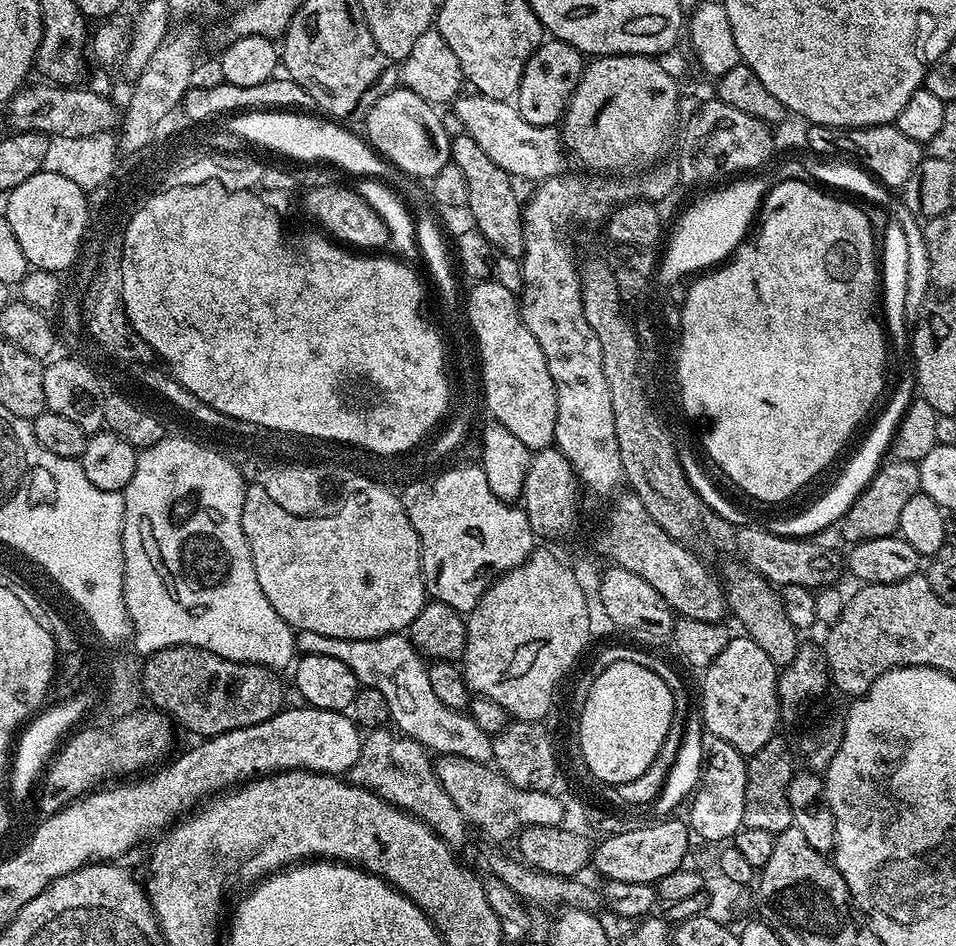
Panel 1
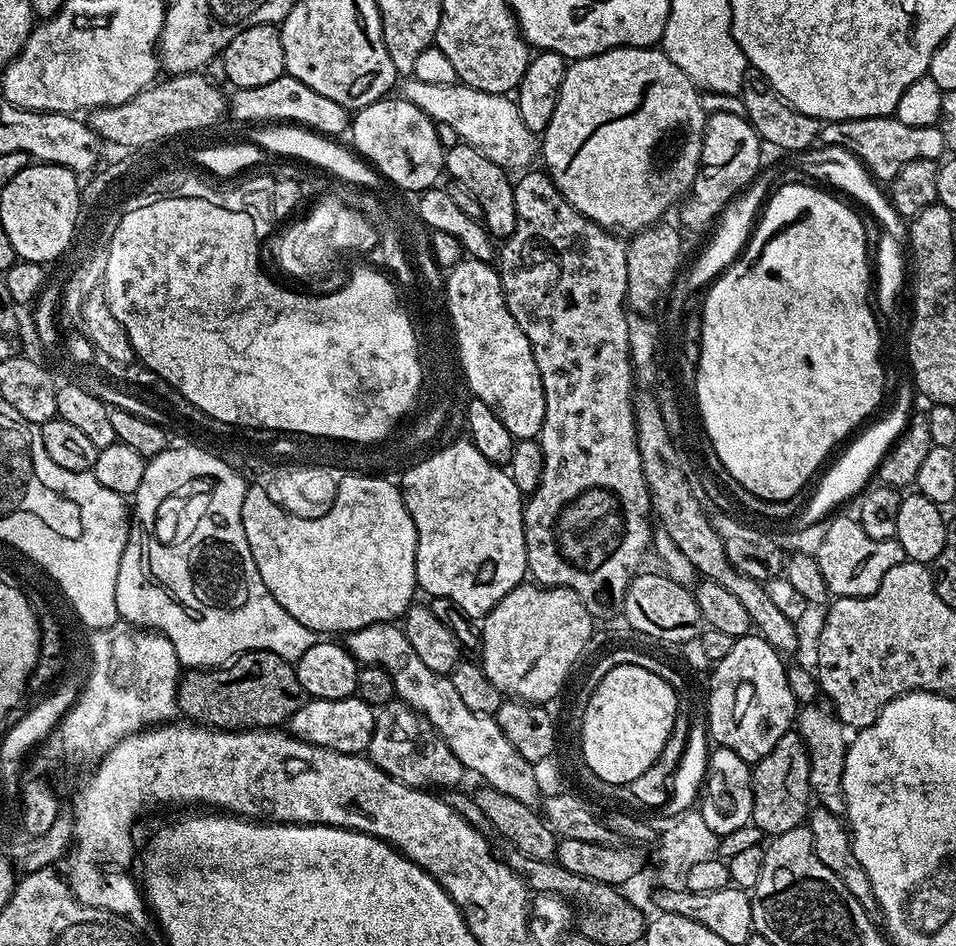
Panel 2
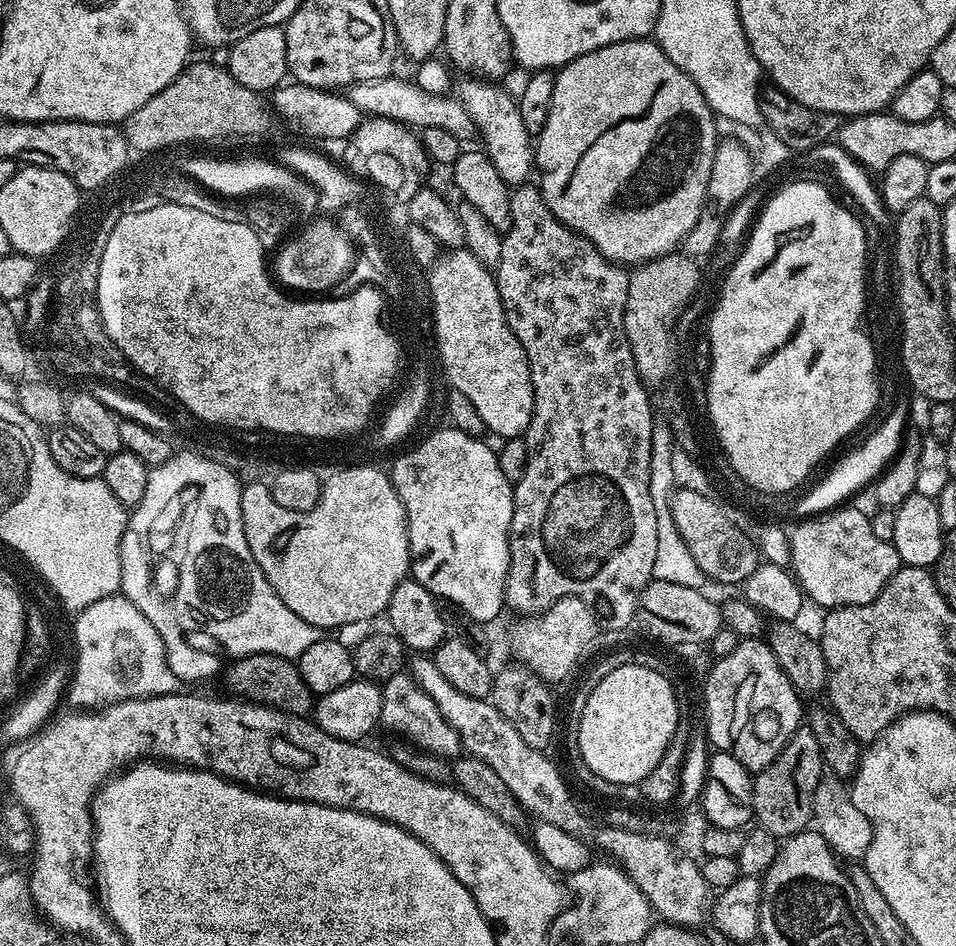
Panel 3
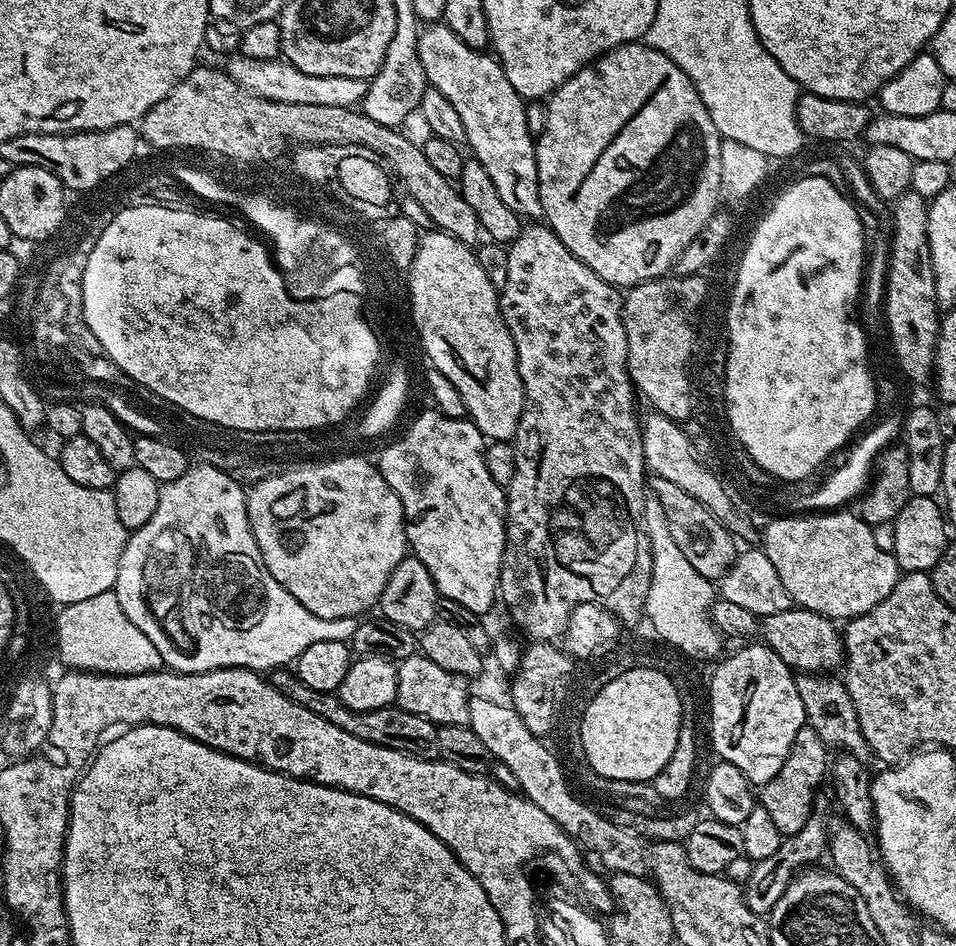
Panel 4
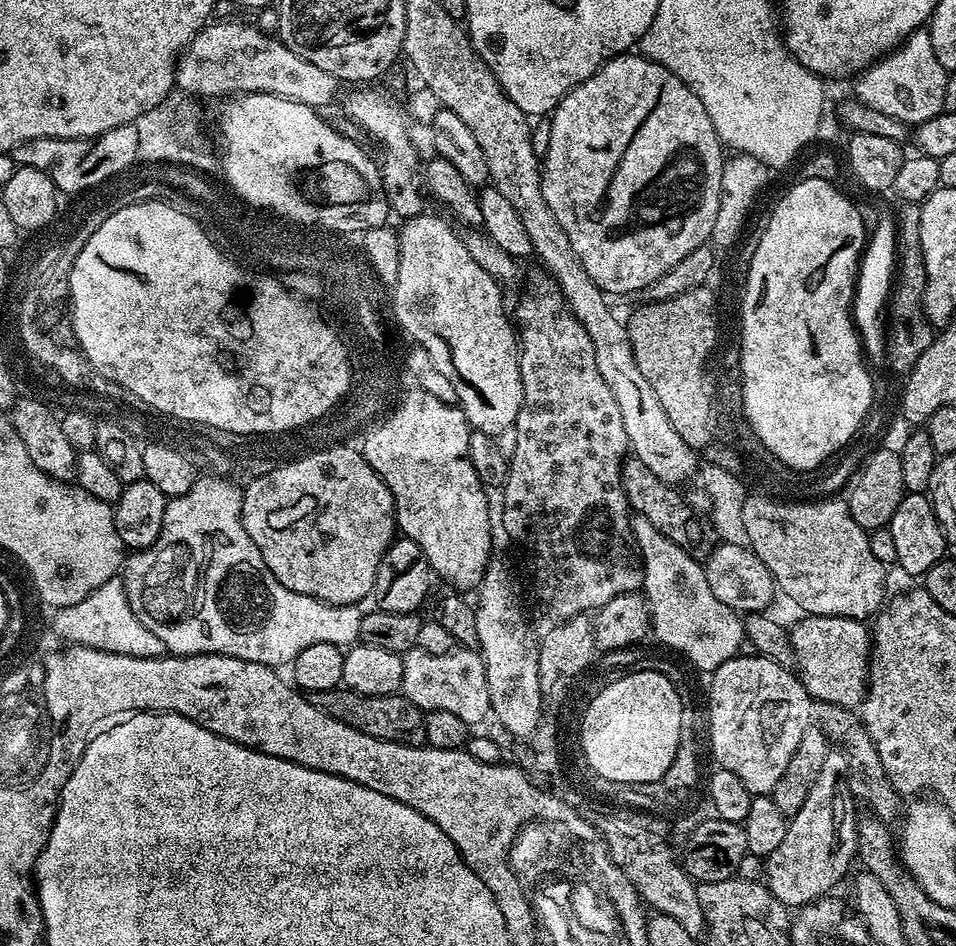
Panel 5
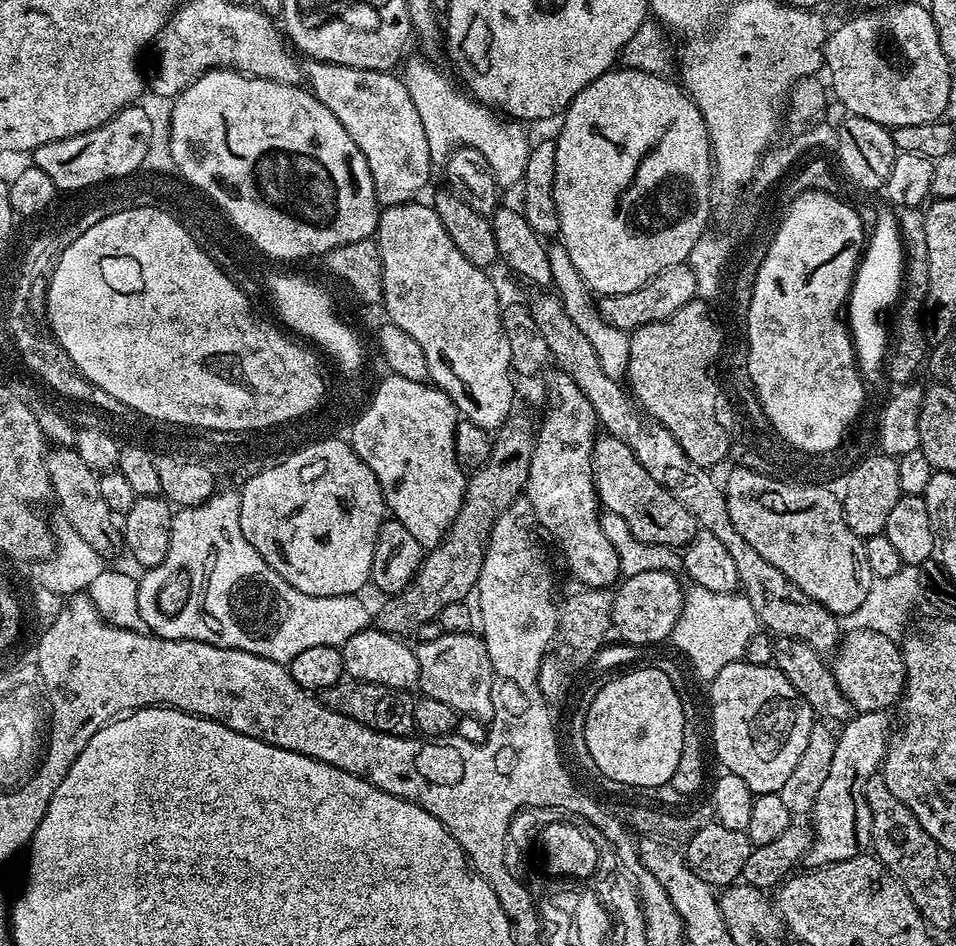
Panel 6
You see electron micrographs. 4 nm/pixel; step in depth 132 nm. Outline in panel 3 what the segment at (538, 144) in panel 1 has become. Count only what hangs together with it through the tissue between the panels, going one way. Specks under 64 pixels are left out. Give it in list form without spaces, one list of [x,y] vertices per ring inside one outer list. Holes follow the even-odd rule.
[[[393,74],[377,80],[347,85],[346,92],[348,92],[349,102],[358,111],[364,112],[360,114],[396,120],[399,124],[409,126],[414,130],[421,130],[426,127],[442,127],[443,130],[448,130],[461,138],[467,137],[467,132],[473,131],[472,120],[460,105],[459,99],[453,98],[451,95],[426,94],[426,90],[419,88],[411,79],[399,80],[398,76]]]

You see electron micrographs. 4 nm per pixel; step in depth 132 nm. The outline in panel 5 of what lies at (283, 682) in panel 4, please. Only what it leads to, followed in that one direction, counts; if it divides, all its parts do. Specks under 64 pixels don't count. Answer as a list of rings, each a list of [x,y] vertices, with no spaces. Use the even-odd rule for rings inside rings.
[[[341,686],[321,692],[309,692],[307,698],[310,706],[318,706],[318,710],[322,710],[322,714],[326,714],[346,726],[354,726],[354,730],[362,730],[366,734],[370,734],[370,738],[378,738],[411,748],[422,748],[426,745],[425,712],[418,706],[414,706],[414,702],[410,702],[402,694],[363,696]]]

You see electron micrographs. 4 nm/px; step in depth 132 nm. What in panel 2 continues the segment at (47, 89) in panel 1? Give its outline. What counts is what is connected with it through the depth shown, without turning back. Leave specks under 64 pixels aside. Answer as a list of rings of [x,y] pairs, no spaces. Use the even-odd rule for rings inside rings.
[[[187,72],[164,79],[168,80],[154,82],[118,106],[91,109],[87,113],[86,123],[100,135],[105,145],[117,144],[120,148],[141,150],[155,141],[161,142],[165,133],[195,127],[208,130],[211,124],[218,123],[226,116],[226,96],[220,93],[221,85],[212,83],[204,74]]]

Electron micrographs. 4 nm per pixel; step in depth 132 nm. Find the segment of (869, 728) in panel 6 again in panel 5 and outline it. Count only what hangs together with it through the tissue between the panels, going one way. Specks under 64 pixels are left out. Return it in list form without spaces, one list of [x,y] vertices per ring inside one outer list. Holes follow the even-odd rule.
[[[829,755],[802,810],[790,817],[778,850],[766,857],[766,867],[762,872],[766,887],[772,897],[789,910],[799,910],[813,900],[827,897],[831,893],[828,891],[844,876],[844,860],[836,853],[836,812],[832,809],[832,803],[836,800],[840,771],[845,771],[845,768],[843,755]]]

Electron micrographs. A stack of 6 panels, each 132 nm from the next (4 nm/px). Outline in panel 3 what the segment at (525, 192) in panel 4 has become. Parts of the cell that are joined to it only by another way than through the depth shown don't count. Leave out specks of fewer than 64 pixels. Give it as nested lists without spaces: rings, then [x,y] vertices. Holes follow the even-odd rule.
[[[466,78],[470,80],[459,81],[458,99],[460,105],[467,112],[469,118],[472,120],[472,127],[480,136],[484,139],[482,144],[483,151],[488,153],[490,162],[494,162],[494,166],[498,170],[498,174],[502,174],[502,178],[506,181],[509,186],[519,186],[529,179],[528,176],[533,175],[534,172],[534,140],[533,137],[529,136],[526,126],[522,122],[522,114],[520,113],[520,105],[517,97],[512,96],[504,88],[499,88],[499,83],[493,82],[488,78]]]

